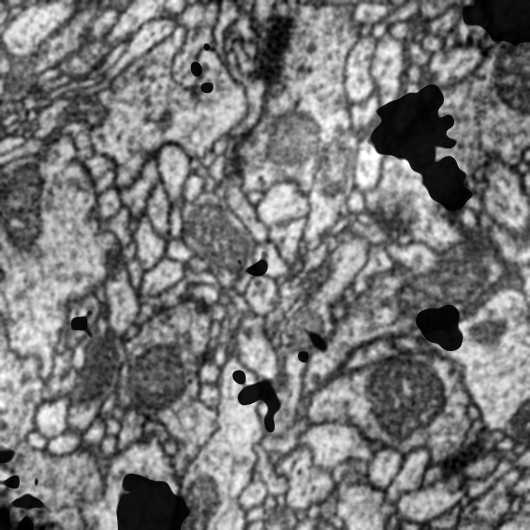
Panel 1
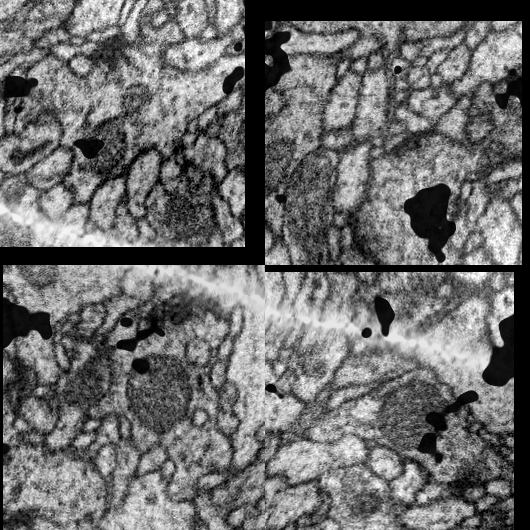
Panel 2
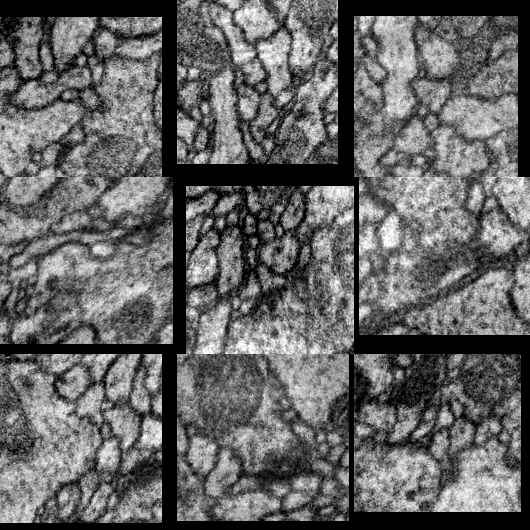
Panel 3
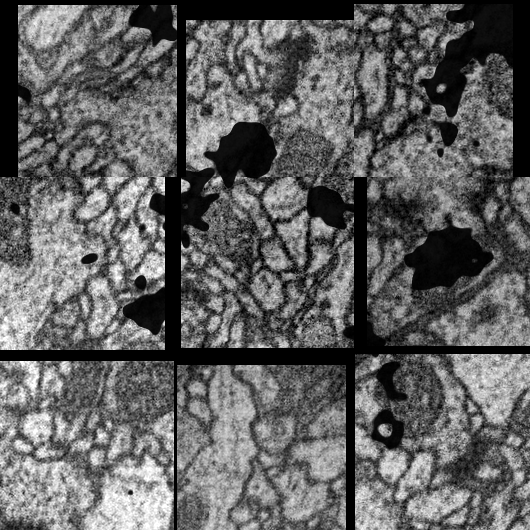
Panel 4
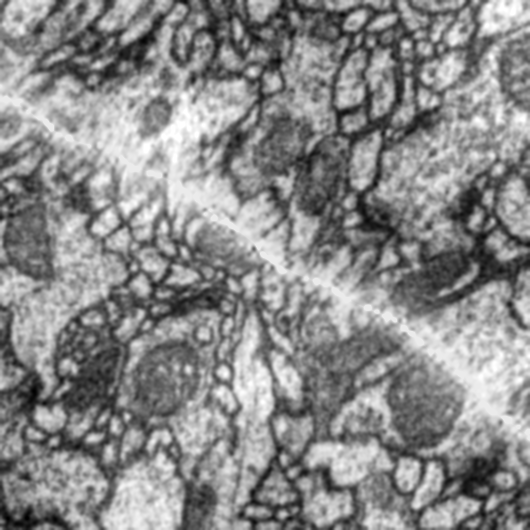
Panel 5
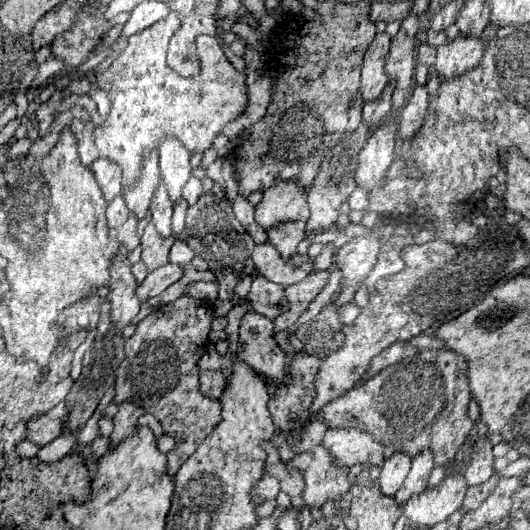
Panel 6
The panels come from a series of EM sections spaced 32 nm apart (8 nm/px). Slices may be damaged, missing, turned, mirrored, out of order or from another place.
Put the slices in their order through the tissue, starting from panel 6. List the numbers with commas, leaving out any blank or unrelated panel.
6, 1, 4, 5, 3, 2

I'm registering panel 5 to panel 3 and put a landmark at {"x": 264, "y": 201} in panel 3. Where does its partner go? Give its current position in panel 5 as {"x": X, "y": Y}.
{"x": 422, "y": 20}

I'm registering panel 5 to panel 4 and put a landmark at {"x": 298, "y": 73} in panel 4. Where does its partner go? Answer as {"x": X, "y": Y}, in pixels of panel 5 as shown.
{"x": 282, "y": 49}

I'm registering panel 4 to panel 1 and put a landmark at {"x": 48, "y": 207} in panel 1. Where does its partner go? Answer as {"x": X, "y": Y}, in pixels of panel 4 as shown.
{"x": 37, "y": 209}

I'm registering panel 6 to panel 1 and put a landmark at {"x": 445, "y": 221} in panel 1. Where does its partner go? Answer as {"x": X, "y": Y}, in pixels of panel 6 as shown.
{"x": 468, "y": 219}

